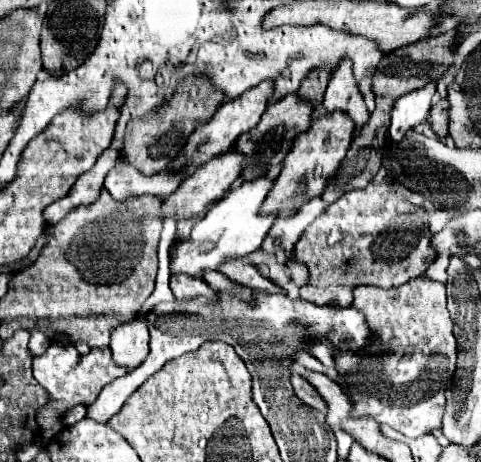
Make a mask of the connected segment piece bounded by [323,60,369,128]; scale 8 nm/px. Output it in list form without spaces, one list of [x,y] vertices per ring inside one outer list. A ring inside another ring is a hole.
[[[343,60],[339,64],[339,68],[333,72],[329,86],[325,90],[323,106],[325,106],[327,114],[333,114],[335,110],[345,110],[345,114],[349,114],[349,118],[353,118],[357,128],[365,126],[369,112],[365,108],[363,96],[357,90],[357,82],[353,80],[349,60]]]

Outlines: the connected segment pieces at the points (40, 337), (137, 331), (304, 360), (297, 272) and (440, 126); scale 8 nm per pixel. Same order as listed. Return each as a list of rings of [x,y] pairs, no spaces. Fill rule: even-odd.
[[[31,330],[31,340],[29,340],[29,350],[33,352],[33,356],[41,356],[45,350],[47,350],[47,346],[49,346],[51,342],[45,338],[45,334],[41,332],[41,330]]]
[[[131,320],[121,324],[111,334],[113,360],[119,366],[125,366],[129,370],[135,370],[143,364],[143,360],[149,354],[149,330],[145,320]]]
[[[300,350],[296,353],[295,362],[303,367],[325,374],[324,366],[311,353]]]
[[[289,256],[287,266],[291,268],[291,280],[293,280],[297,286],[303,286],[303,284],[307,282],[307,278],[309,278],[309,272],[307,272],[305,264],[301,264],[301,262],[297,262],[293,256]]]
[[[439,100],[437,104],[431,106],[427,122],[437,136],[447,136],[447,106],[449,106],[447,100]]]

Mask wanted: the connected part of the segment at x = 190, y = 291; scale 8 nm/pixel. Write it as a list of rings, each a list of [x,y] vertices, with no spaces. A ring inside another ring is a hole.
[[[185,274],[171,276],[171,290],[173,290],[177,300],[207,298],[209,302],[217,302],[217,292],[201,278],[189,278]]]

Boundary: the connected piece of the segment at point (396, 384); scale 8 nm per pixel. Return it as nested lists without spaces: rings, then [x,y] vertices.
[[[425,276],[391,290],[357,286],[353,304],[365,314],[371,330],[369,344],[361,352],[337,348],[333,372],[333,380],[341,384],[353,402],[351,416],[371,416],[379,424],[389,424],[409,438],[441,428],[445,388],[451,384],[457,360],[445,286]]]

